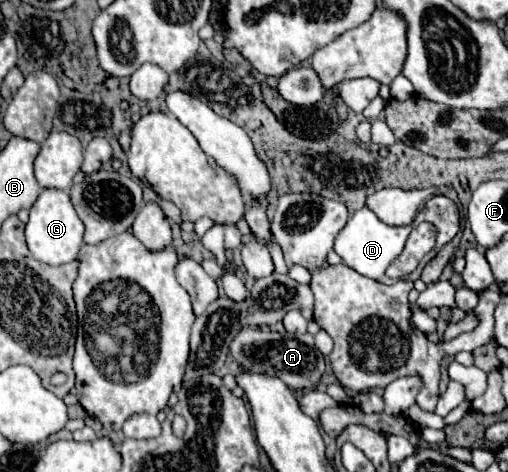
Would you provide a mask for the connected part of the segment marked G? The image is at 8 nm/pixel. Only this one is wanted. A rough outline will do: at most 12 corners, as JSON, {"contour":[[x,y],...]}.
{"contour":[[45,188],[25,226],[31,254],[77,258],[83,222],[65,190]]}

